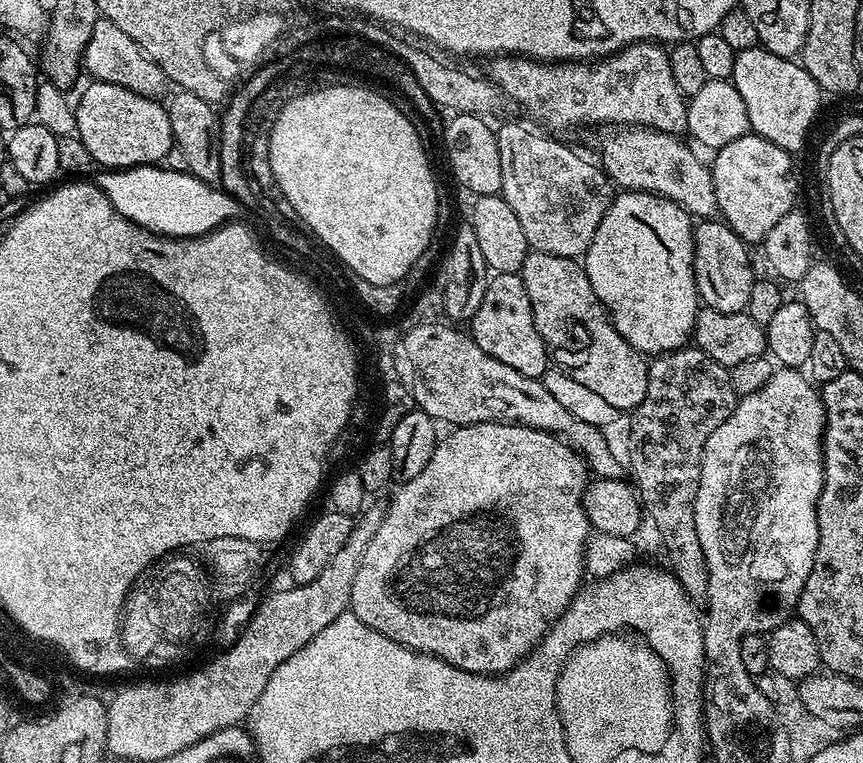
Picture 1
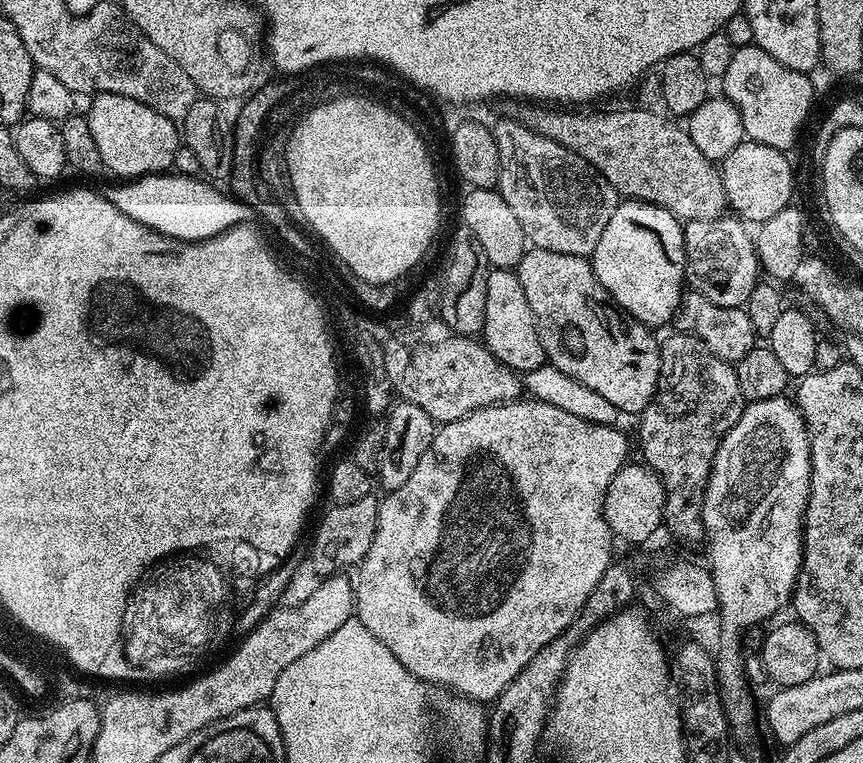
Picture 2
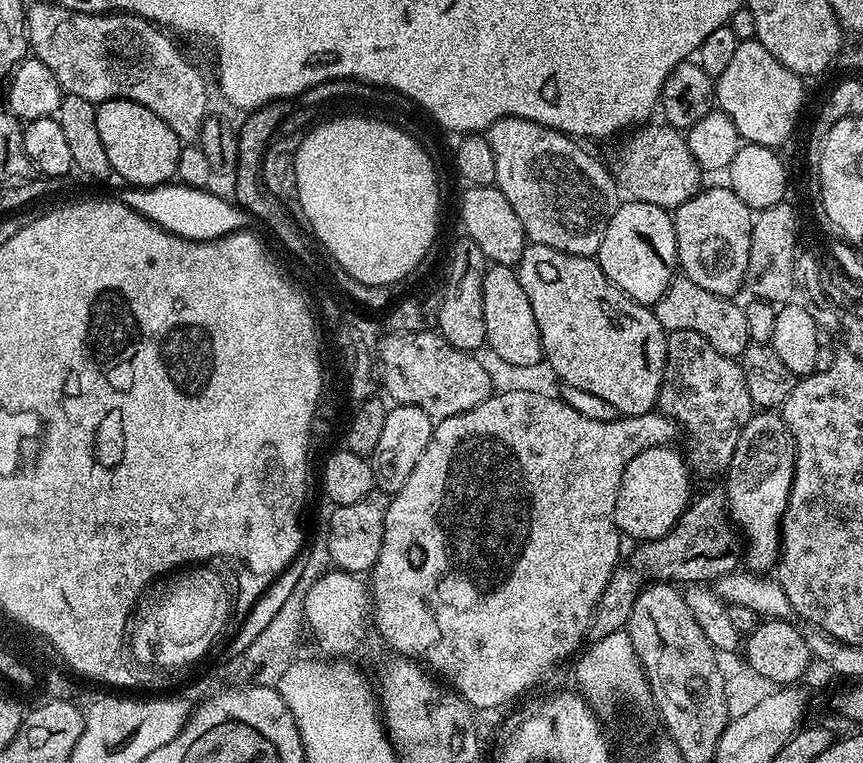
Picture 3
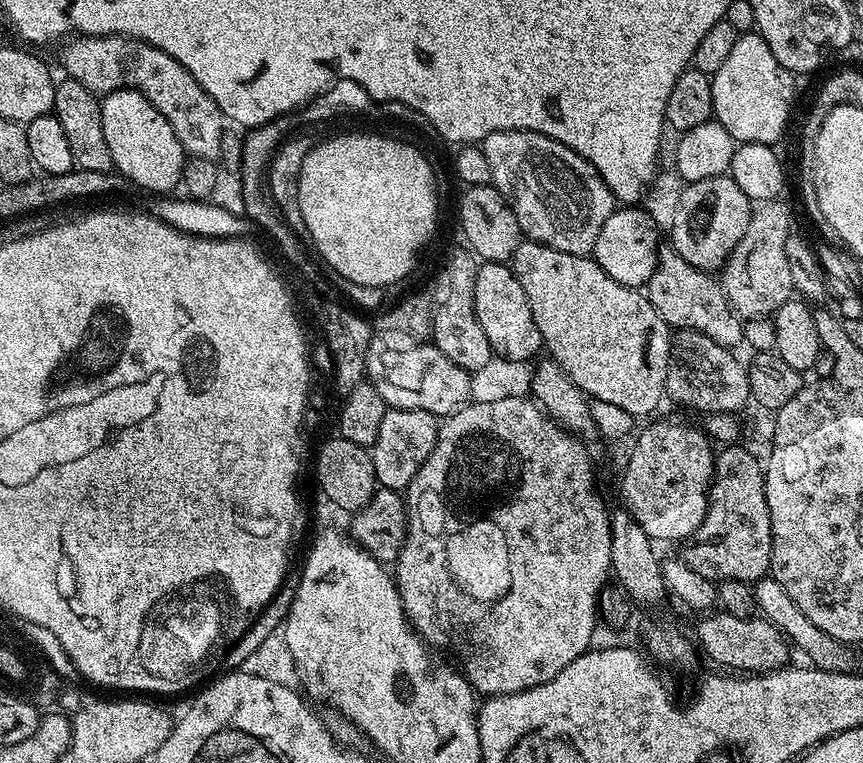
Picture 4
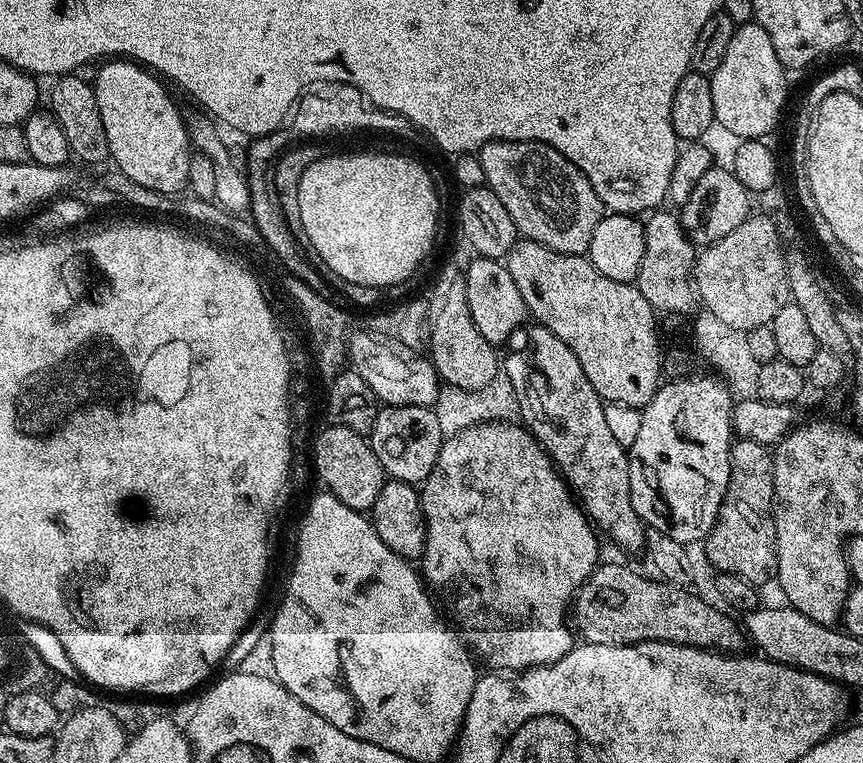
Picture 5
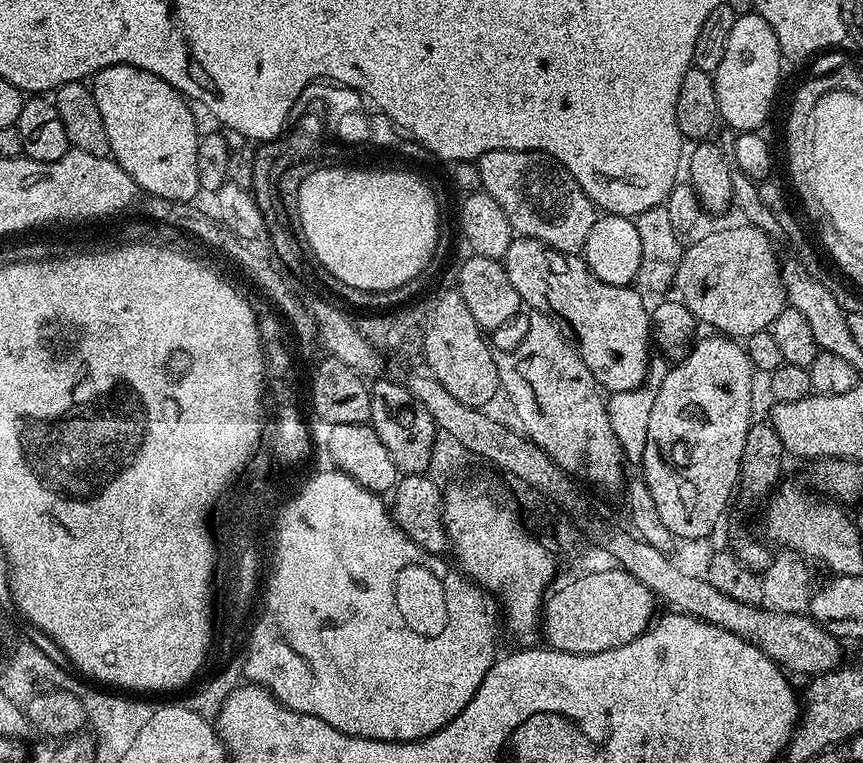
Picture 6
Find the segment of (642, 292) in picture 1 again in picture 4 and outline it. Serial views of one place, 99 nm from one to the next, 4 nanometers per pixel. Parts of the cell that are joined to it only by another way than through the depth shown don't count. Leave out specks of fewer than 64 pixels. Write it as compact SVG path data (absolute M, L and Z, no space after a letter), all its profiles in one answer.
M640 206L617 207L616 211L610 214L610 218L606 218L606 226L602 226L594 249L596 264L602 266L602 270L606 270L606 274L610 274L610 278L614 278L614 282L637 290L643 289L647 285L648 279L654 274L656 257L662 247L660 232L656 229L655 222L642 209L643 207Z

